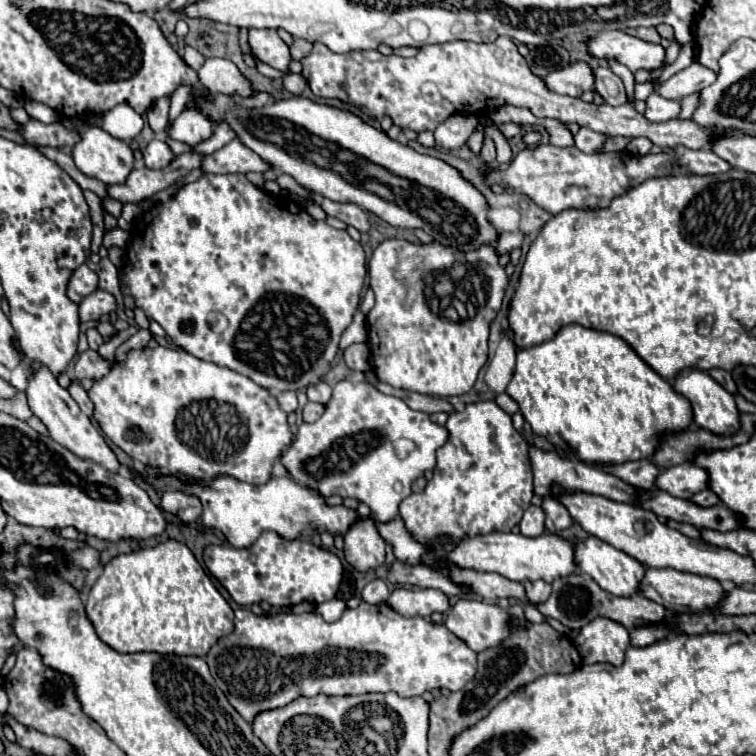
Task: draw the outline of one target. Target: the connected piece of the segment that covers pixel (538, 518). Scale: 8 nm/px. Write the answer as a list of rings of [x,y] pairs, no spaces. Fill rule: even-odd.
[[[530,506],[524,512],[520,522],[520,532],[524,536],[542,536],[544,534],[544,512],[540,506]]]

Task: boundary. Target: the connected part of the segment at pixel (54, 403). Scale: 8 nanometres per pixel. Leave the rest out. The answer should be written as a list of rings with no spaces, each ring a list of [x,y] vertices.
[[[40,368],[36,374],[30,374],[30,384],[26,388],[26,396],[28,396],[30,410],[44,422],[44,426],[50,432],[50,436],[58,444],[66,446],[72,454],[78,454],[80,458],[100,462],[106,470],[118,472],[120,462],[116,460],[114,452],[104,442],[102,434],[94,428],[94,424],[90,422],[90,418],[86,414],[82,414],[82,410],[78,408],[78,404],[74,402],[74,398],[70,398],[68,390],[58,384],[58,380],[54,378],[54,374],[48,368]]]

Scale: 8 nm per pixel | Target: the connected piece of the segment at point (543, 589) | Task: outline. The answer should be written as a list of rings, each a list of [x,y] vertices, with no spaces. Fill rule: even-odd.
[[[542,580],[524,582],[524,588],[526,588],[526,596],[528,596],[530,604],[544,602],[550,596],[550,592],[552,592],[552,586],[548,582],[542,582]]]

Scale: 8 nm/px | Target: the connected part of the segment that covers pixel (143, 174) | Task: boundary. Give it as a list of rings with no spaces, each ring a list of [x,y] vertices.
[[[140,149],[133,151],[134,168],[124,184],[108,184],[106,192],[110,198],[120,202],[142,202],[152,198],[156,192],[172,186],[182,176],[186,176],[192,168],[198,168],[202,162],[202,154],[186,152],[176,156],[170,166],[162,170],[150,170],[146,167]]]

